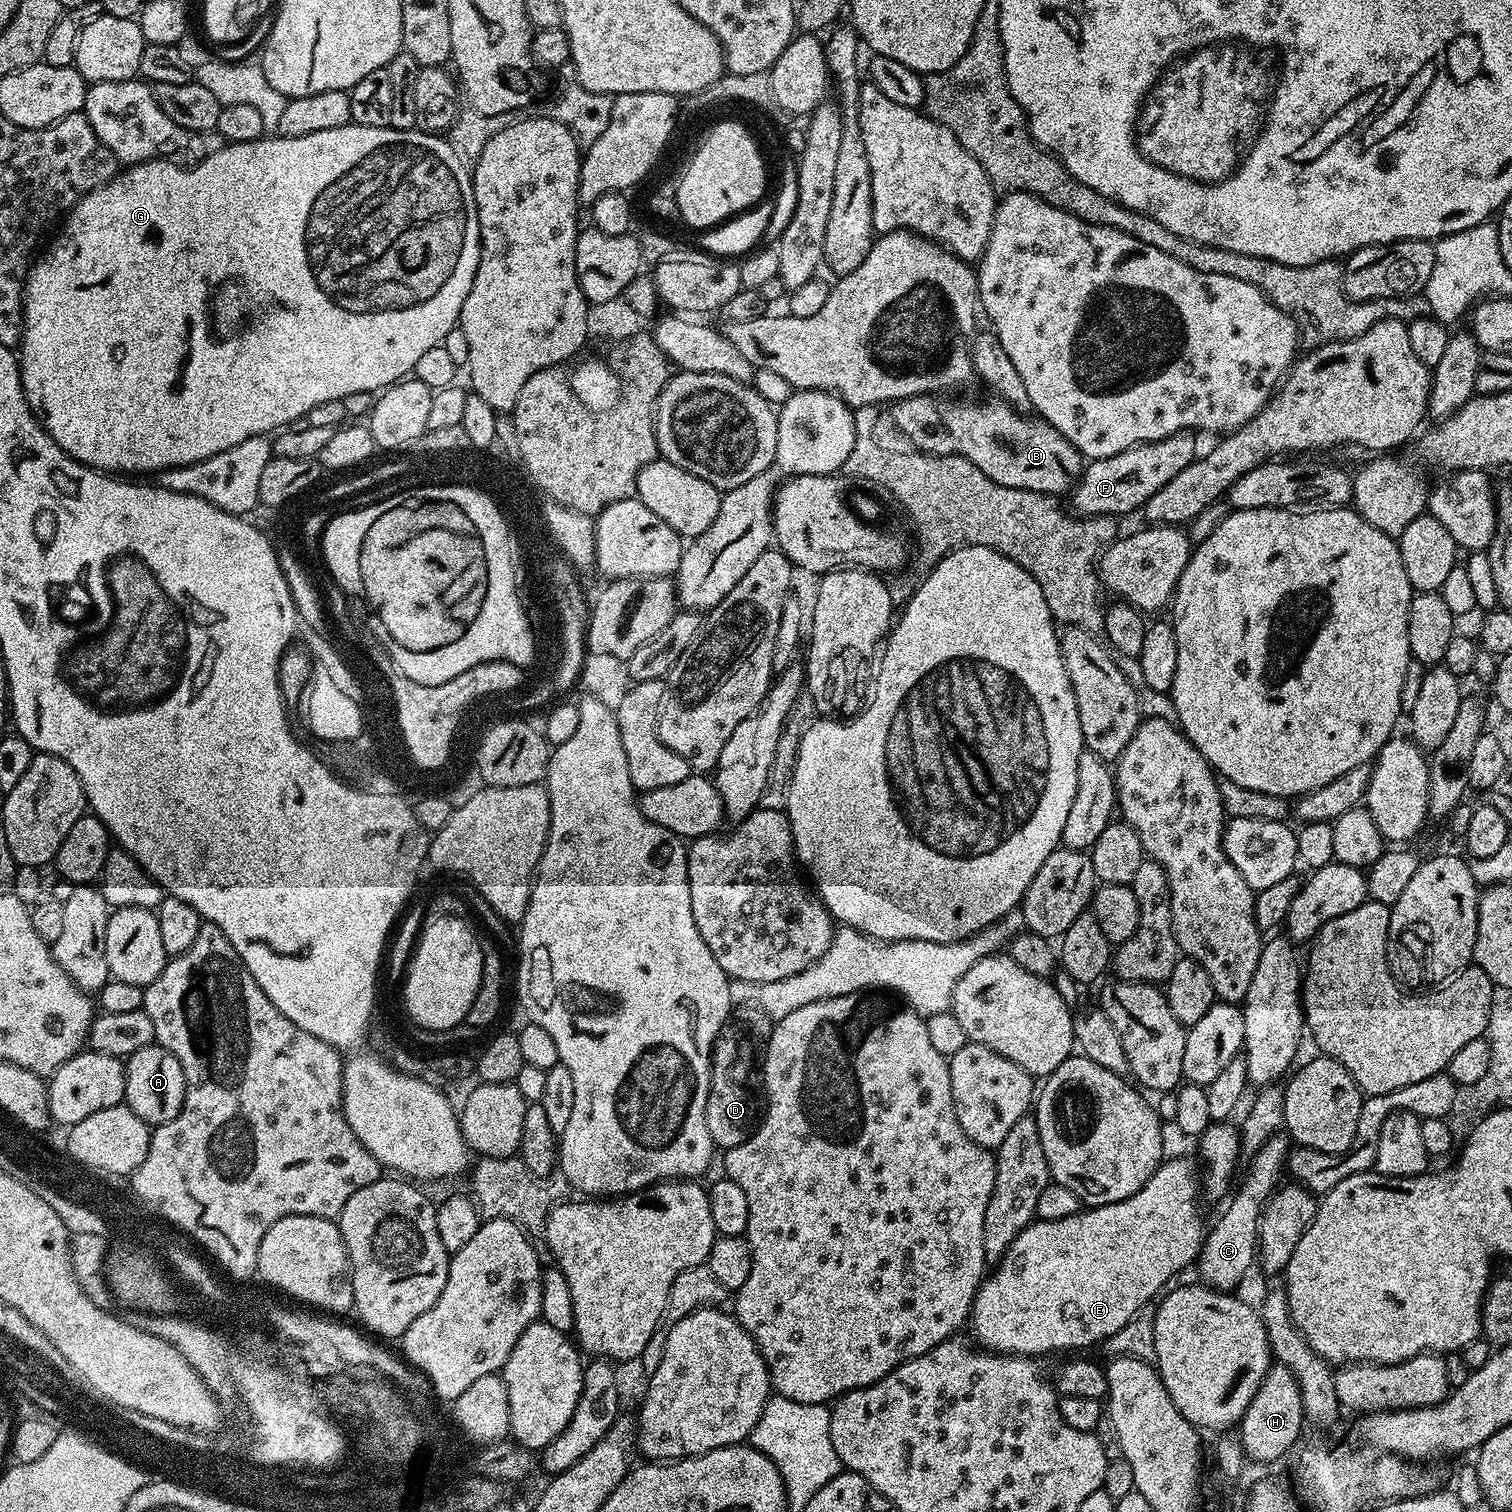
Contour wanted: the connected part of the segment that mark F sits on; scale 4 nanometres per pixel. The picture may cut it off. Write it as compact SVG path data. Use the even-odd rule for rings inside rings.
M1191 431L1180 432L1152 444L1136 444L1110 458L1091 461L1071 489L1071 507L1084 518L1117 518L1135 508L1136 511L1143 509L1145 502L1158 494L1178 470L1186 470L1186 466L1197 459L1195 439L1197 437Z

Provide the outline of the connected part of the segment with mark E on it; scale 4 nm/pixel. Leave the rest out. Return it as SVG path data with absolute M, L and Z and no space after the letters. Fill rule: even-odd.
M1168 1158L1144 1183L1142 1190L1122 1202L1081 1210L1070 1218L1037 1219L1029 1224L1014 1238L1006 1254L993 1267L996 1269L985 1275L976 1292L970 1313L975 1343L989 1352L1033 1358L1044 1358L1047 1352L1064 1352L1067 1348L1103 1345L1147 1305L1144 1304L1147 1300L1155 1301L1165 1291L1167 1280L1174 1279L1187 1264L1197 1263L1206 1233L1200 1204L1196 1201L1201 1196L1198 1168L1196 1172L1190 1161Z

